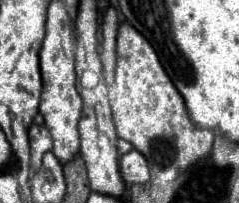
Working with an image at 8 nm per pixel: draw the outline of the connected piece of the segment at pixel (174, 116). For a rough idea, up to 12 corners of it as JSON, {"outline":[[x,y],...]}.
{"outline":[[117,32],[117,136],[165,186],[209,156],[149,40]]}

